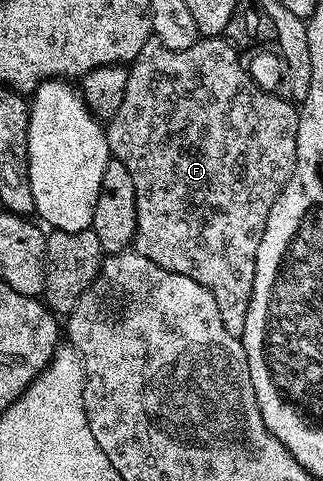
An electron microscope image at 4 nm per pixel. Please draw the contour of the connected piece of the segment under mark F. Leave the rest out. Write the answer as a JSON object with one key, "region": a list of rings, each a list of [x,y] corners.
{"region":[[[201,37],[189,49],[180,51],[169,49],[158,41],[149,41],[129,65],[129,85],[125,88],[125,101],[121,101],[121,109],[117,109],[117,113],[106,124],[105,130],[112,156],[121,160],[125,169],[129,169],[129,177],[133,177],[133,189],[137,193],[134,250],[149,257],[149,261],[161,265],[161,269],[187,275],[193,281],[197,281],[197,285],[209,289],[209,293],[213,293],[213,301],[217,301],[221,321],[225,321],[225,330],[233,333],[233,337],[242,339],[257,269],[257,249],[261,246],[261,237],[269,221],[269,209],[273,209],[273,201],[277,201],[281,189],[285,189],[297,161],[299,107],[290,98],[259,88],[251,79],[244,60],[239,60],[238,54],[240,55],[240,52],[223,37]]]}

